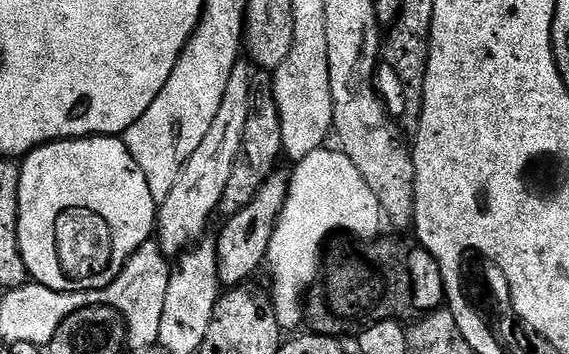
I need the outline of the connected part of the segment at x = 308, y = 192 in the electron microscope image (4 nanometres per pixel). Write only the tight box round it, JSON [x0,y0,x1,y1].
[266,146,382,330]

